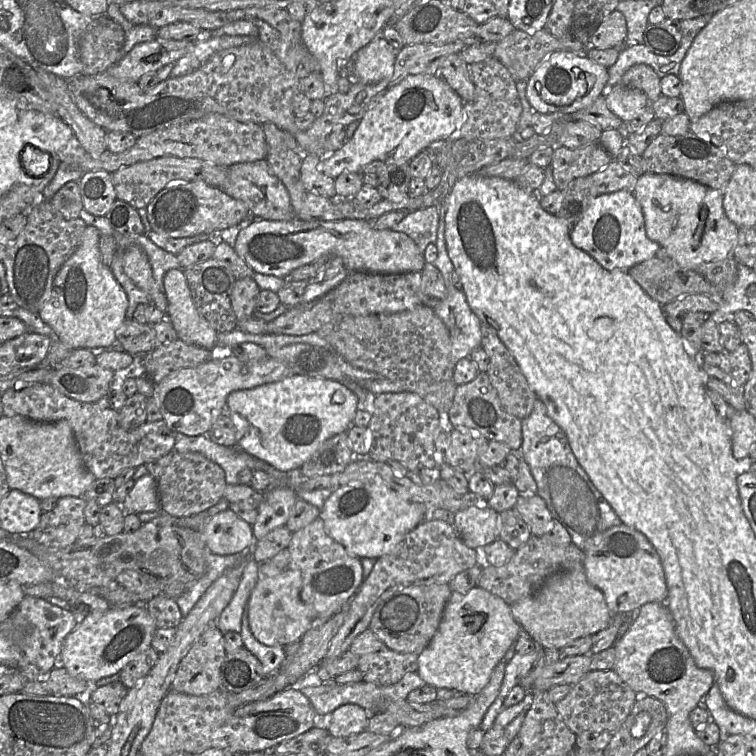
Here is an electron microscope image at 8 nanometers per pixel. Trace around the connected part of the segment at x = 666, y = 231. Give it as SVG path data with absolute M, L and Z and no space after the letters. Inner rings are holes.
M645 173L638 177L634 191L634 196L644 215L647 237L665 248L668 256L685 268L733 256L739 228L727 218L724 212L723 194L690 179L653 173Z

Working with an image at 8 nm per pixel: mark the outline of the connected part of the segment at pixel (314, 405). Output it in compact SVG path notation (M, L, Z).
M293 374L278 382L233 391L227 397L227 407L247 422L246 433L237 441L237 448L287 472L300 468L326 440L347 432L359 401L338 381Z

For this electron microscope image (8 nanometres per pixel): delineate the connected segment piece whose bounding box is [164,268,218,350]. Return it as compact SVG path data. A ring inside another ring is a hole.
M171 269L165 274L164 293L168 302L166 318L173 325L178 339L211 350L217 343L218 332L198 312L184 269Z

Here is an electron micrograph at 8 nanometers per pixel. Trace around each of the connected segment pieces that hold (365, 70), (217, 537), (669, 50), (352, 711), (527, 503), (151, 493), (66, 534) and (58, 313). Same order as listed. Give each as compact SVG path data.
M376 37L361 48L353 57L358 82L374 84L390 79L394 73L394 64L398 51L384 38Z
M228 508L207 522L203 531L203 541L206 548L214 554L240 553L248 547L253 547L257 541L251 526Z
M666 18L657 24L647 24L641 44L654 54L671 56L678 50L681 39L680 21Z
M344 704L335 709L328 718L319 718L332 737L357 735L368 726L369 714L359 705Z
M537 493L520 494L514 508L529 526L533 536L543 536L552 525L552 514L544 499Z
M148 473L135 482L133 489L122 505L122 510L127 514L137 515L141 512L161 510L158 500L157 480Z
M83 497L59 498L56 506L43 512L38 526L32 531L38 543L50 548L66 548L74 544L86 524L84 509L87 501Z
M87 226L81 244L65 261L54 278L52 287L38 312L55 332L57 339L71 349L103 351L118 343L118 331L126 320L128 296L103 264L99 249L100 232Z

